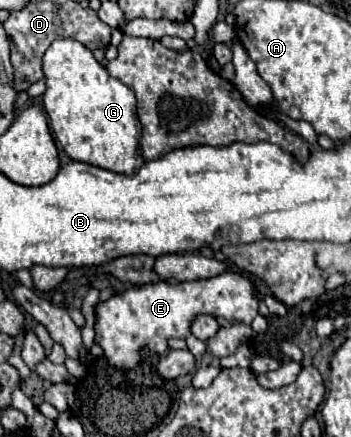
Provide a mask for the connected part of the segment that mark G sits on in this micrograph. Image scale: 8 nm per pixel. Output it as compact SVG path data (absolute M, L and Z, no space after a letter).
M57 39L51 43L43 55L43 73L47 85L43 105L63 151L73 161L91 163L125 175L135 173L143 165L135 93L119 79L111 77L93 53L75 39Z

